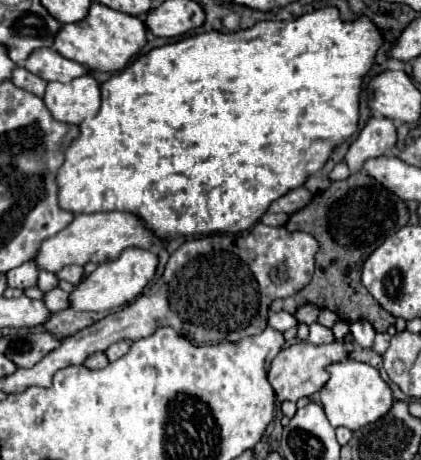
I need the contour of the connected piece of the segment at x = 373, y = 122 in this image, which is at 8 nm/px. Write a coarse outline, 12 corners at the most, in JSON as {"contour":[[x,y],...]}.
{"contour":[[371,116],[345,162],[359,172],[367,158],[395,148],[393,120]]}

